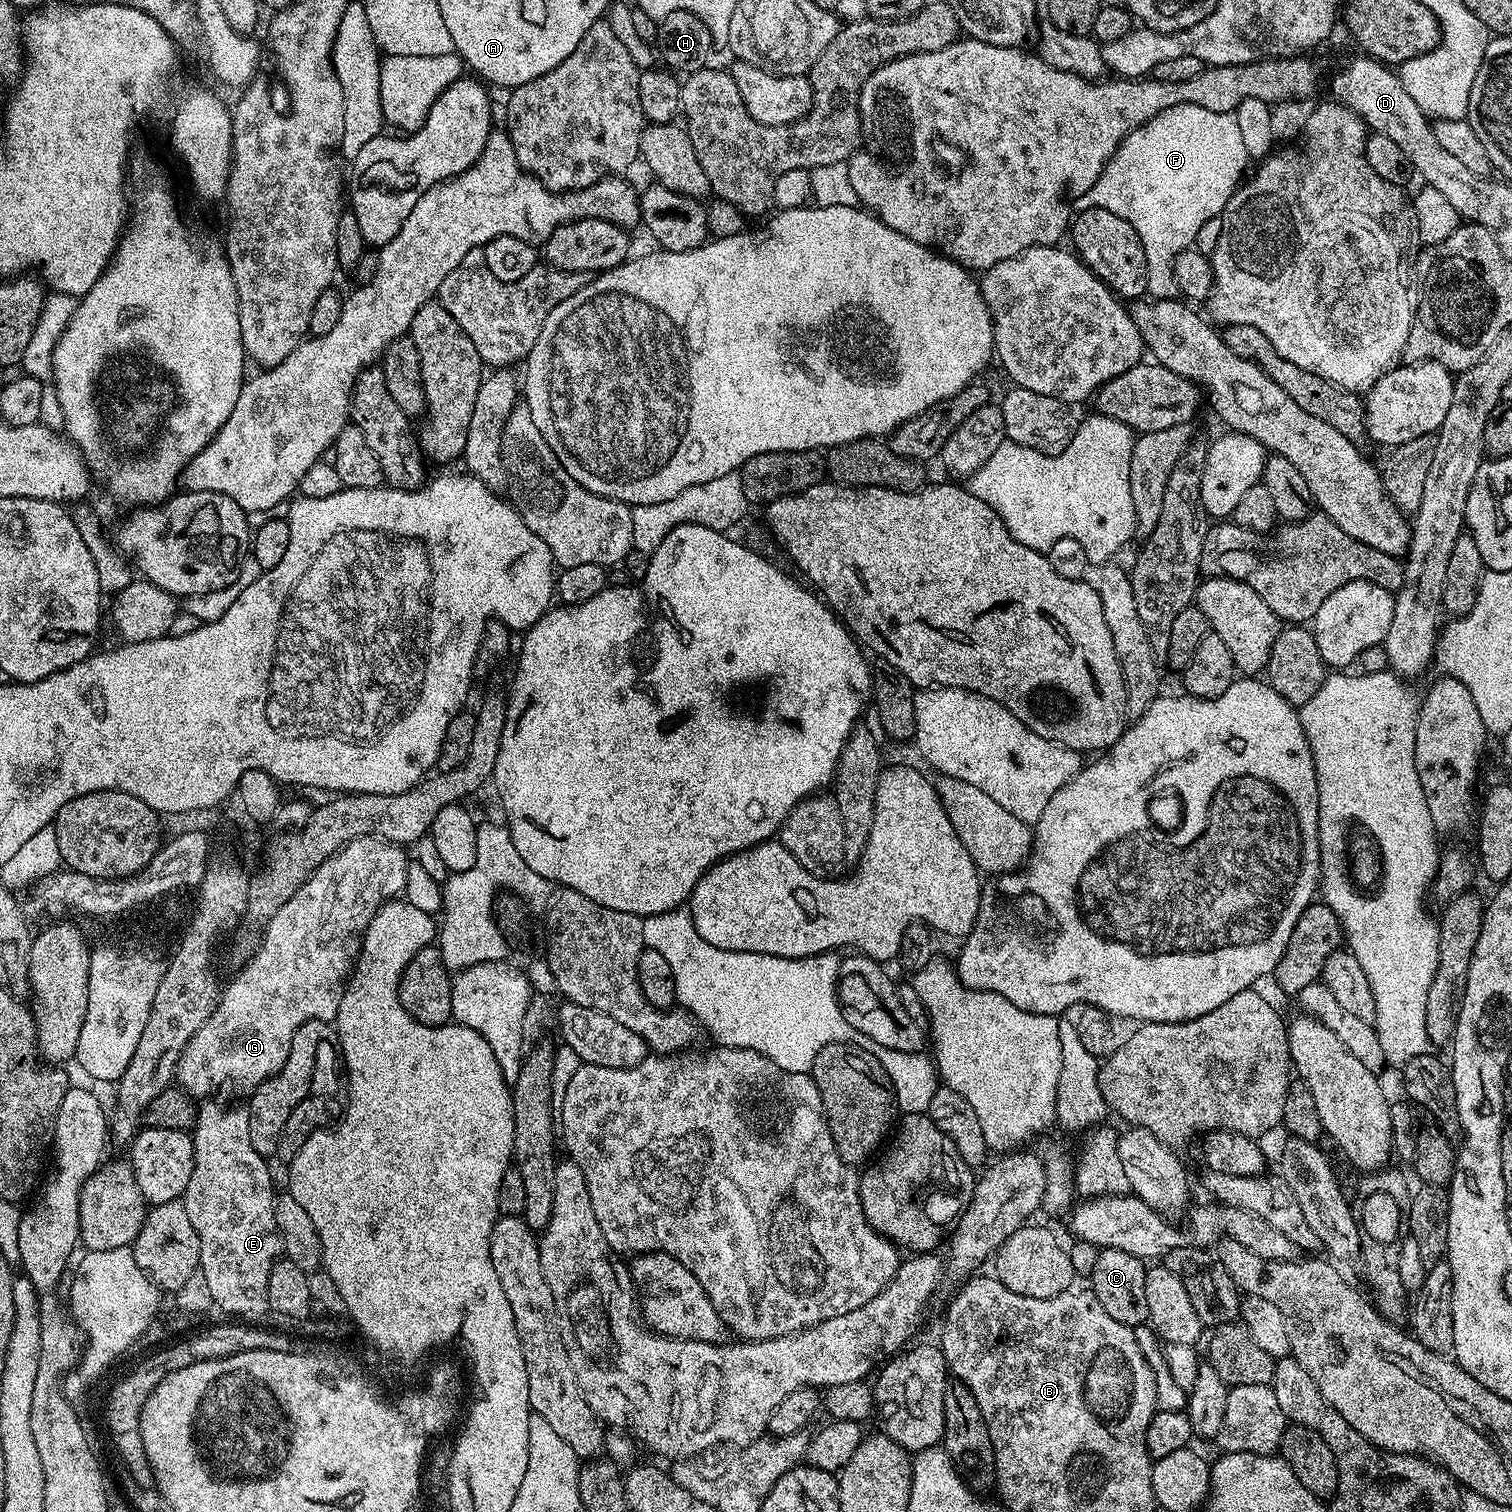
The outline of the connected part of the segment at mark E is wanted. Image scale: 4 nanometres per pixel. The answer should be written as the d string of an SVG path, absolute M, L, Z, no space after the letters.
M208 1098L199 1105L196 1114L196 1127L191 1133L192 1145L194 1146L194 1174L190 1174L190 1182L186 1186L183 1194L186 1212L190 1214L190 1222L194 1222L194 1228L198 1230L200 1238L200 1266L199 1271L206 1274L206 1282L210 1285L213 1305L217 1309L221 1308L224 1312L229 1312L232 1318L256 1318L264 1311L269 1311L270 1301L268 1298L268 1287L270 1286L270 1274L272 1267L282 1256L282 1241L280 1238L280 1229L276 1227L276 1202L277 1193L272 1193L272 1172L268 1169L269 1161L254 1150L250 1142L250 1114L247 1107L241 1104L219 1104L219 1099Z

